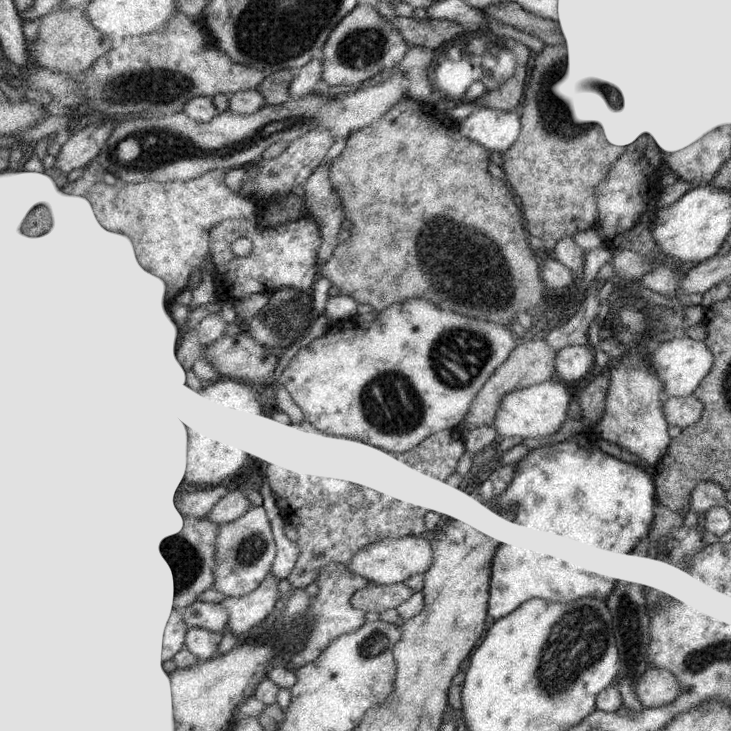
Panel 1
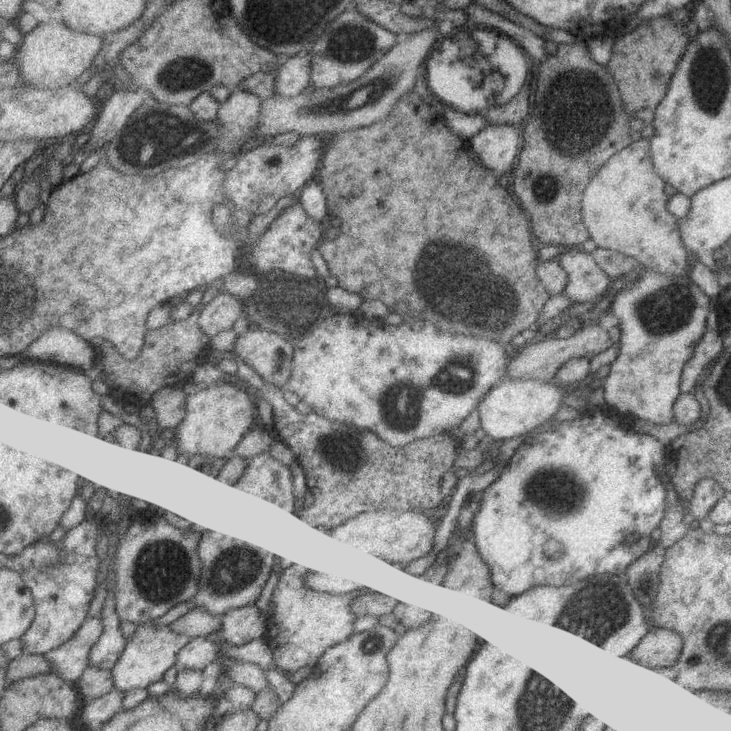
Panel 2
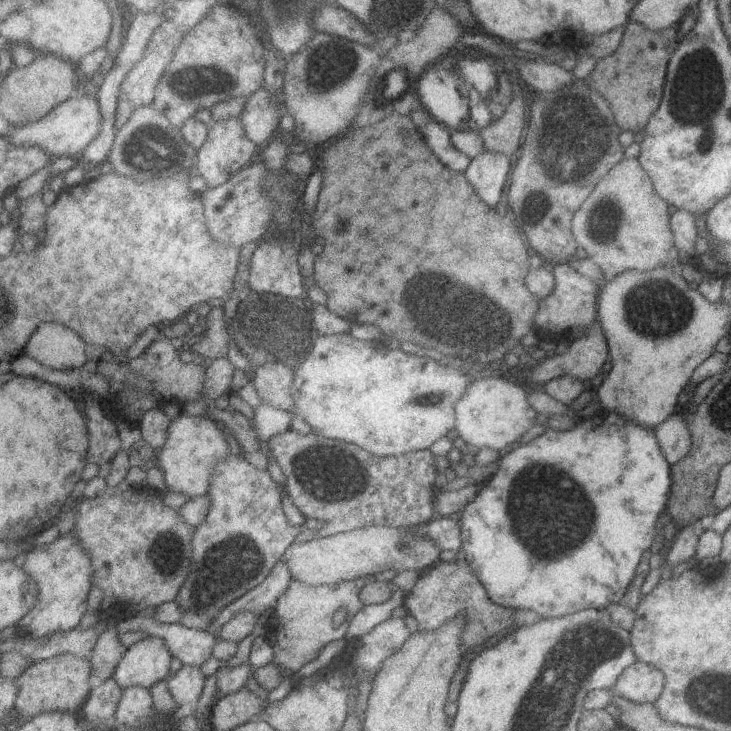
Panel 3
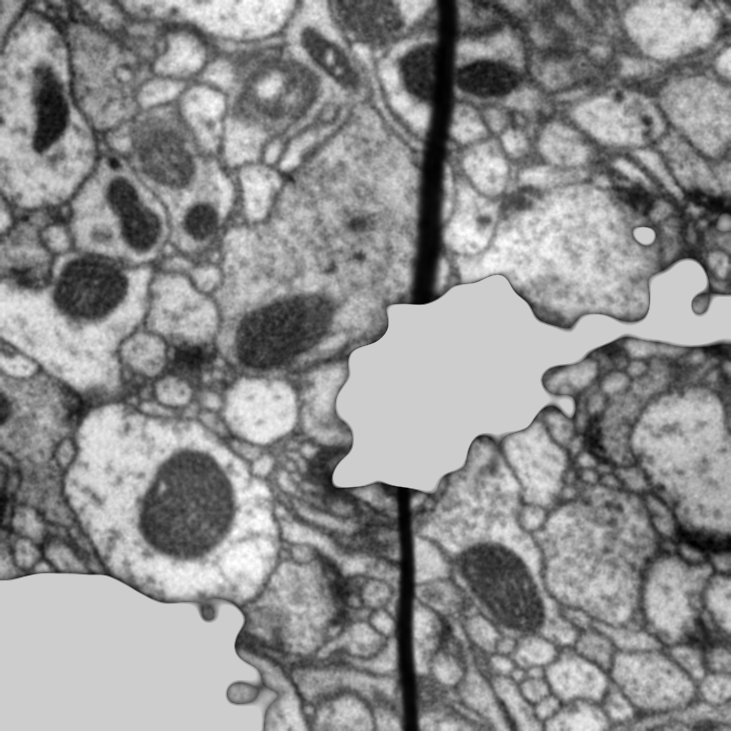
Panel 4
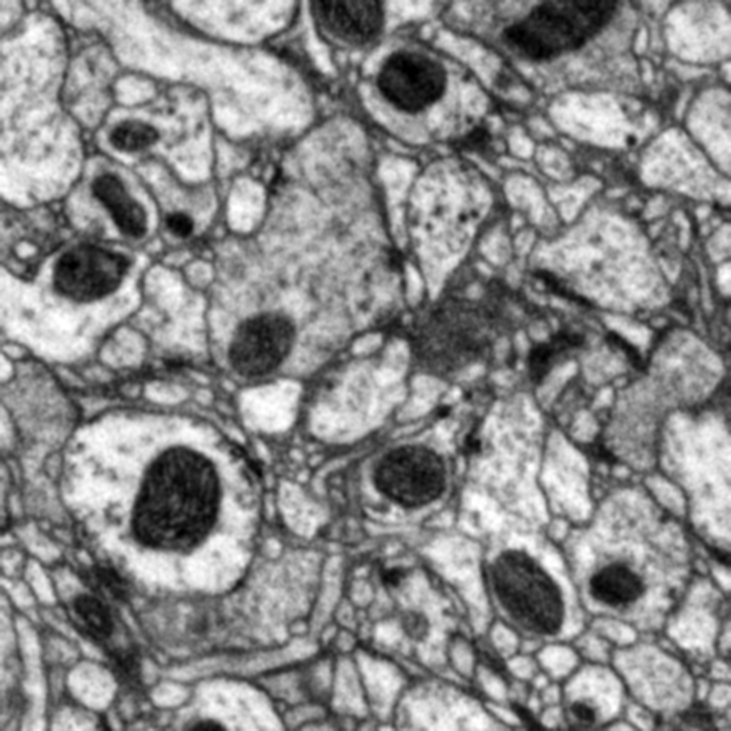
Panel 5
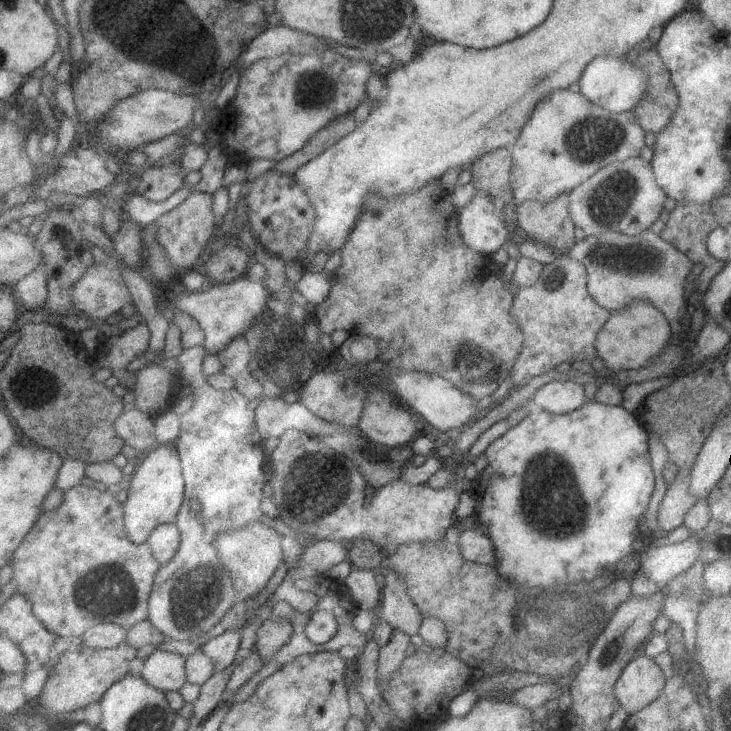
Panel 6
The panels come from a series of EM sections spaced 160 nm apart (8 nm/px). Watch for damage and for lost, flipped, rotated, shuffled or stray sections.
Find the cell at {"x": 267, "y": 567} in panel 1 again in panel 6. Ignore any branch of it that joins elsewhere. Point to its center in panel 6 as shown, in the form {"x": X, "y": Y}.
{"x": 224, "y": 461}

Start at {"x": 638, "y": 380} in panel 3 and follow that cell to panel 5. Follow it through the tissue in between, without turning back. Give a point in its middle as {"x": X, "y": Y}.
{"x": 86, "y": 287}

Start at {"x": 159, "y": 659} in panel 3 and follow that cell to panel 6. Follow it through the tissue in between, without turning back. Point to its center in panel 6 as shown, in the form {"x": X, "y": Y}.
{"x": 140, "y": 717}

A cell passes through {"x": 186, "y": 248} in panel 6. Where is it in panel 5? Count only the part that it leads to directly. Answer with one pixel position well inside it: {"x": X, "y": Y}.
{"x": 520, "y": 191}

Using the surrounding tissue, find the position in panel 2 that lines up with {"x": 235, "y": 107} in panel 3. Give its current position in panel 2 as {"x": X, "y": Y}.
{"x": 242, "y": 92}

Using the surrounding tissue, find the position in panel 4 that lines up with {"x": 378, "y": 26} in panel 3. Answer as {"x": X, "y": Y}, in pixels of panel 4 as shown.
{"x": 374, "y": 27}

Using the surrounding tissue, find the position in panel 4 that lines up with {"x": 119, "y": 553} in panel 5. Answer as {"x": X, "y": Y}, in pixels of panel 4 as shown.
{"x": 130, "y": 553}

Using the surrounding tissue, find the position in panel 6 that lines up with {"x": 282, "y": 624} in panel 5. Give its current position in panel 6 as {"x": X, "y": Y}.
{"x": 448, "y": 624}

